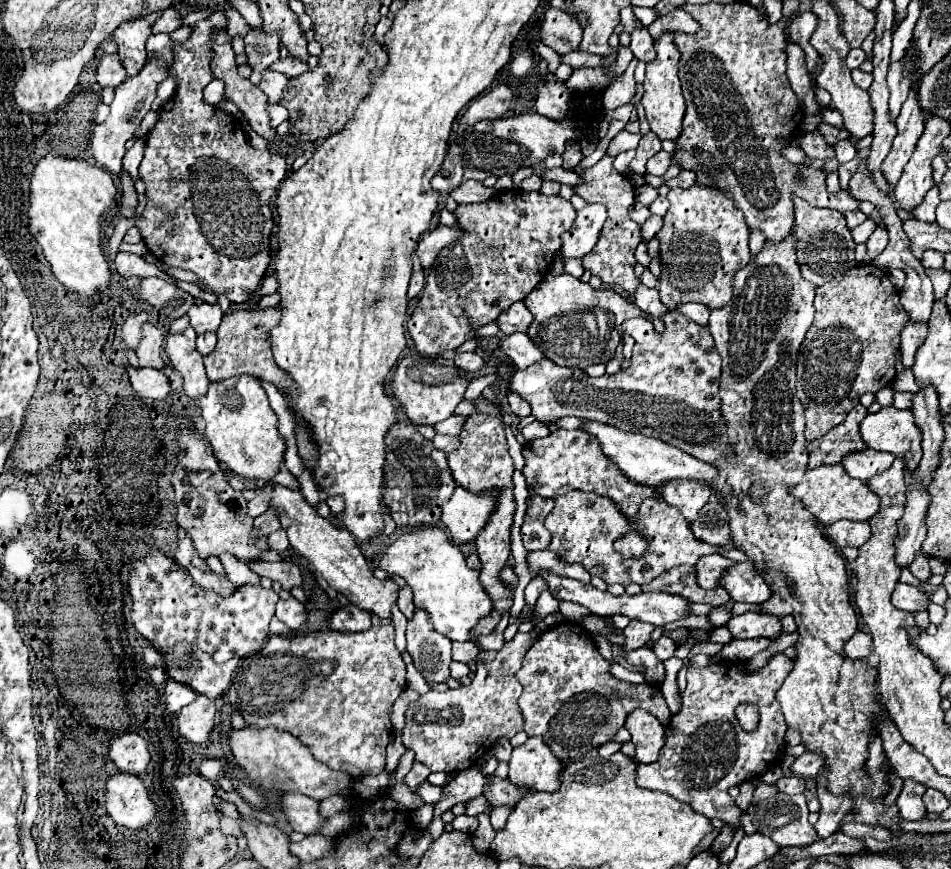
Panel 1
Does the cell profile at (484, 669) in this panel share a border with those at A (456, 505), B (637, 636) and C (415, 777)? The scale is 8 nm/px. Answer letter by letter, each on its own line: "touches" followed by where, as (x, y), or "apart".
A: apart
B: apart
C: touches (423, 764)

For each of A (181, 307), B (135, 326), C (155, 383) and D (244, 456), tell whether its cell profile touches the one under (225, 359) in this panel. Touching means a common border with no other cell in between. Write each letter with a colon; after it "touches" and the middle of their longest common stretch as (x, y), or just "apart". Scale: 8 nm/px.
A: apart
B: apart
C: apart
D: touches (237, 375)

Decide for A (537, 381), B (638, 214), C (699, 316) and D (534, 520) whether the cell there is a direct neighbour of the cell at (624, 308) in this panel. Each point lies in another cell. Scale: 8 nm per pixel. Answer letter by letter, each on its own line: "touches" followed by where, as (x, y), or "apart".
A: touches (564, 365)
B: apart
C: apart
D: apart

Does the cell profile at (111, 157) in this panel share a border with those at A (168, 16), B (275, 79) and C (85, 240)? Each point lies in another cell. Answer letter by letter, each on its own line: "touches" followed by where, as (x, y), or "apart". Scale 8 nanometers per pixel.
A: touches (160, 32)
B: apart
C: touches (104, 168)

